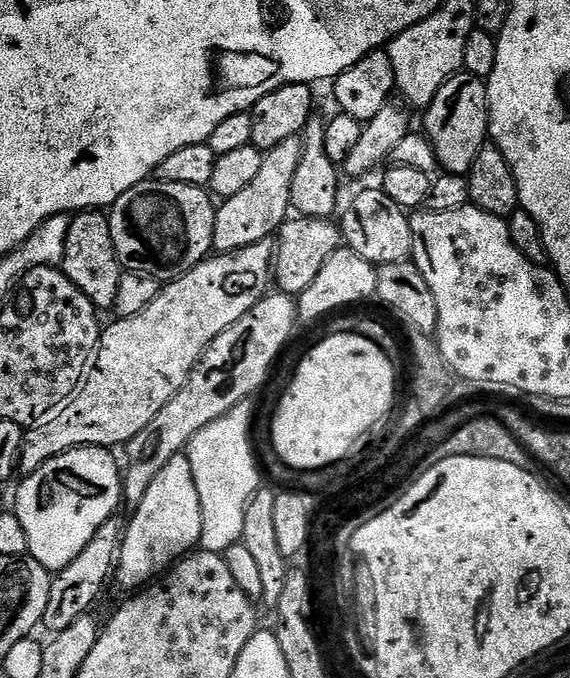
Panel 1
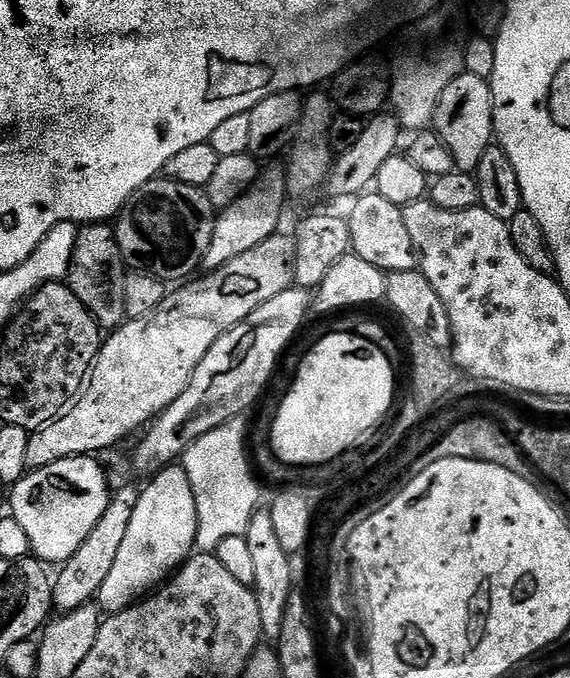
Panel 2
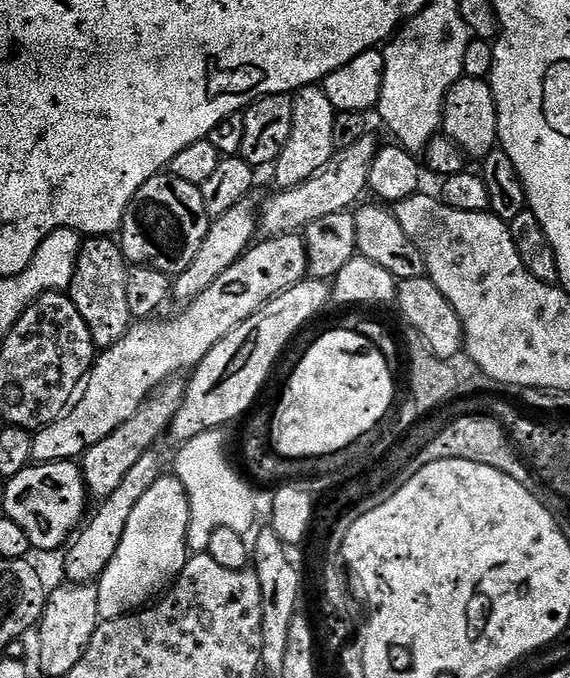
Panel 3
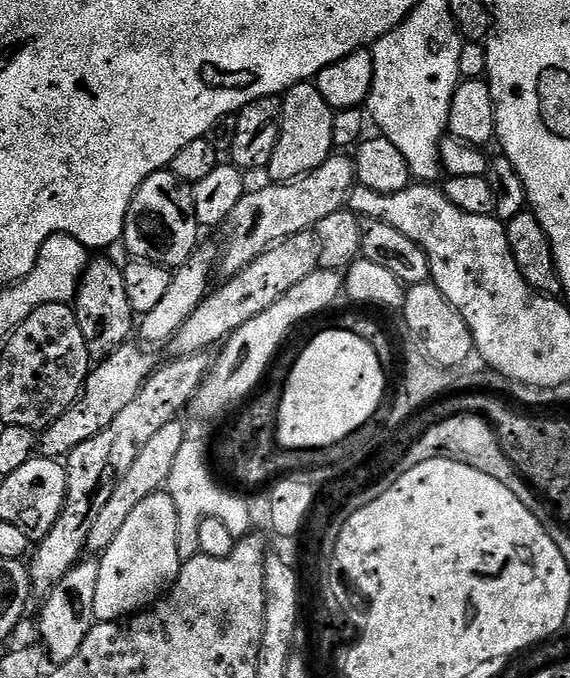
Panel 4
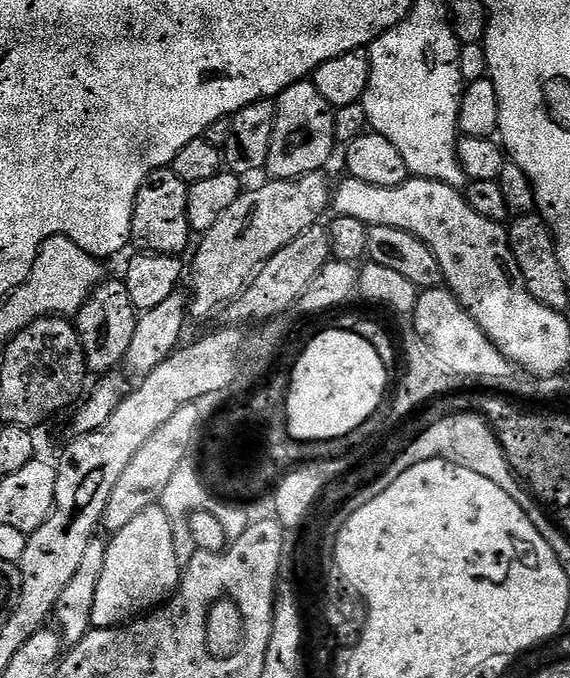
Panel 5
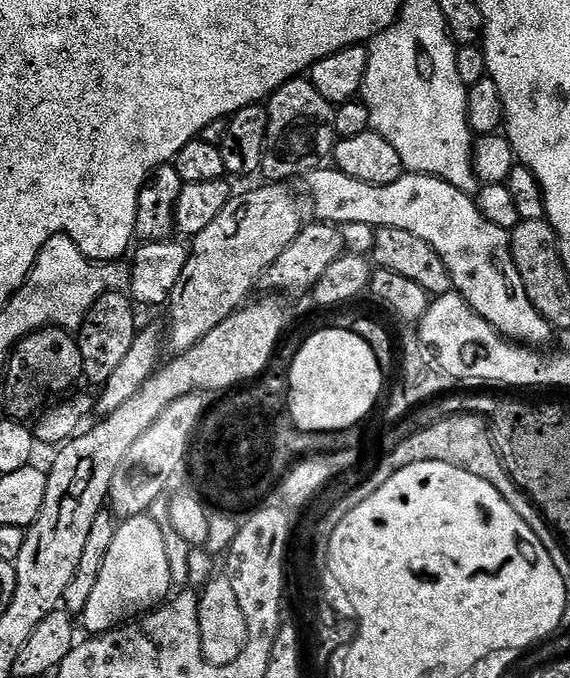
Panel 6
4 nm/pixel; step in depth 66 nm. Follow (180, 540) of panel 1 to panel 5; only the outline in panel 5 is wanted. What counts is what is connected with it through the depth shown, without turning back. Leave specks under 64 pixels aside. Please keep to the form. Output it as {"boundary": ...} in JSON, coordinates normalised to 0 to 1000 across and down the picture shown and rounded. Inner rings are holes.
{"boundary":[[[284,746],[249,752],[188,804],[172,876],[165,876],[161,926],[200,926],[254,907],[314,867],[319,848],[319,829],[305,817],[302,771]]]}

